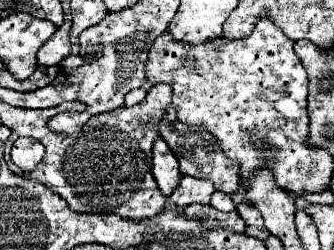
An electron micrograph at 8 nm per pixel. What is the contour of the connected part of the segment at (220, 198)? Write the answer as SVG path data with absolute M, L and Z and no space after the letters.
M215 191L215 193L211 195L211 203L209 203L209 205L215 207L215 209L219 209L219 211L235 211L233 199L231 199L229 195L221 193L221 191Z

